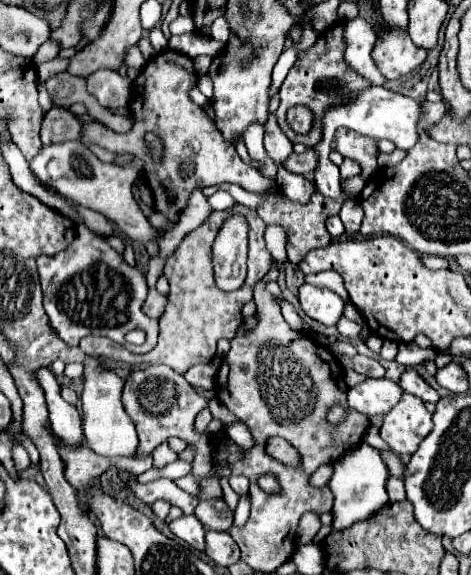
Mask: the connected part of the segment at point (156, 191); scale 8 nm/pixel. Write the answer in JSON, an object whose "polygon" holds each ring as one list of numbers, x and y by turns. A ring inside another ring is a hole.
{"polygon":[[164,51,154,57,132,83,132,101,128,105,134,125,128,133,118,134,98,127,96,121,84,123,84,145,96,143,116,155,134,155,142,159,146,185,154,195,154,209,162,213,170,223,178,223,180,213,186,209,188,199,194,189,204,189,220,183,236,183,250,193,274,191,276,183,262,177,254,167,244,163,232,143,228,143,216,125,206,117,202,107,188,99,188,89,196,85,196,71,190,57,178,51],[147,131,158,133,164,143,164,159,154,163,150,159,148,147,144,145]]}

